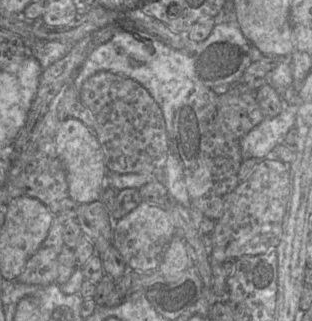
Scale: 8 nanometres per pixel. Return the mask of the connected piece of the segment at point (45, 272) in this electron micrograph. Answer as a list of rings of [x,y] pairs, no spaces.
[[[64,219],[53,220],[46,239],[39,249],[27,260],[17,282],[26,285],[48,286],[56,283],[58,276],[58,256],[64,246]]]

